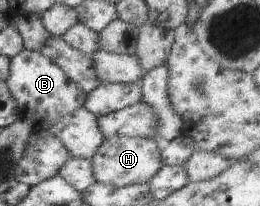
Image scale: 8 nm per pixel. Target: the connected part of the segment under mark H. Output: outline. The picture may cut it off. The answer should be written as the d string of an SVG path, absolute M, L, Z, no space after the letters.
M112 136L104 138L98 152L89 159L92 165L92 174L97 183L125 187L140 183L148 183L150 178L158 174L163 167L159 141L140 136Z

